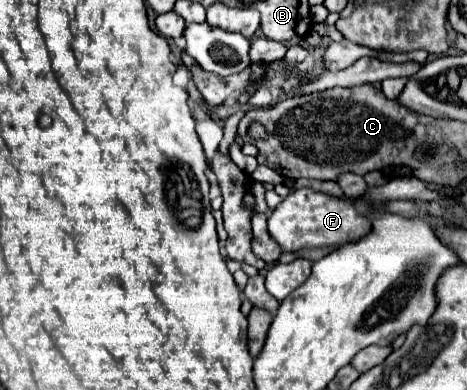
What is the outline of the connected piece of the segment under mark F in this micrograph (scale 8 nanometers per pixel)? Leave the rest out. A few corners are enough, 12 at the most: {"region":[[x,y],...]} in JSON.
{"region":[[292,191],[268,217],[282,251],[370,233],[350,203]]}

